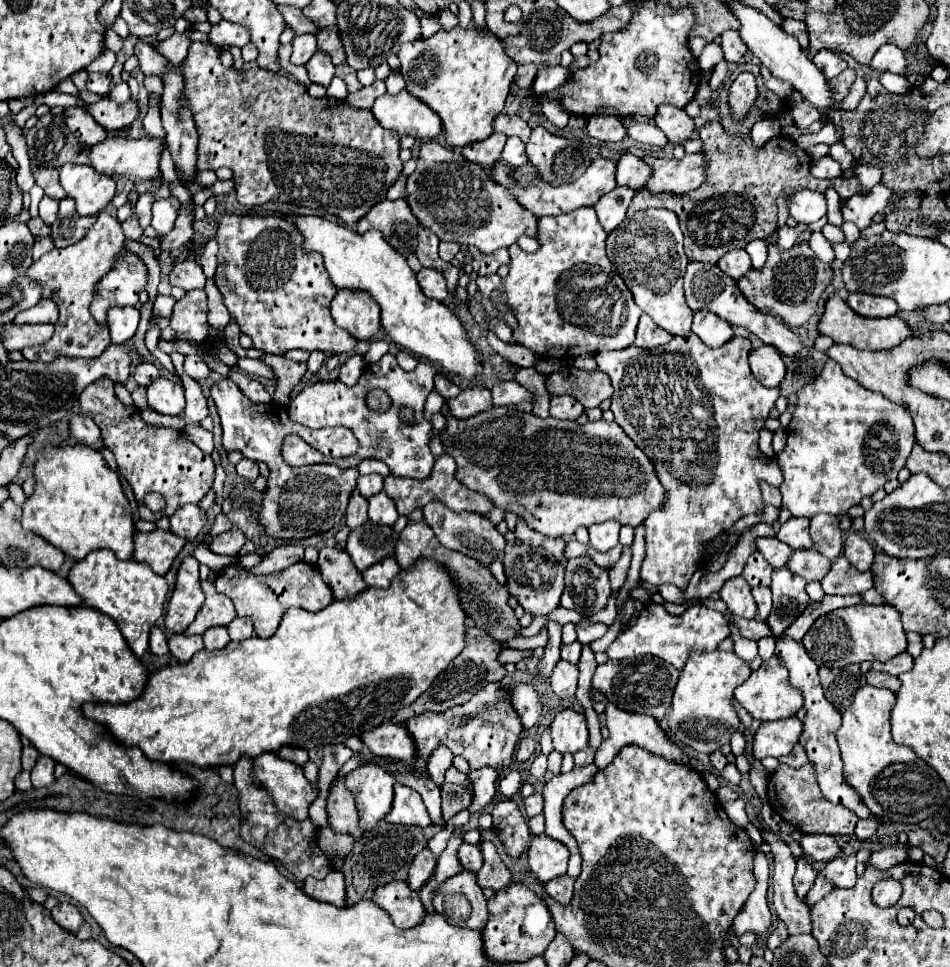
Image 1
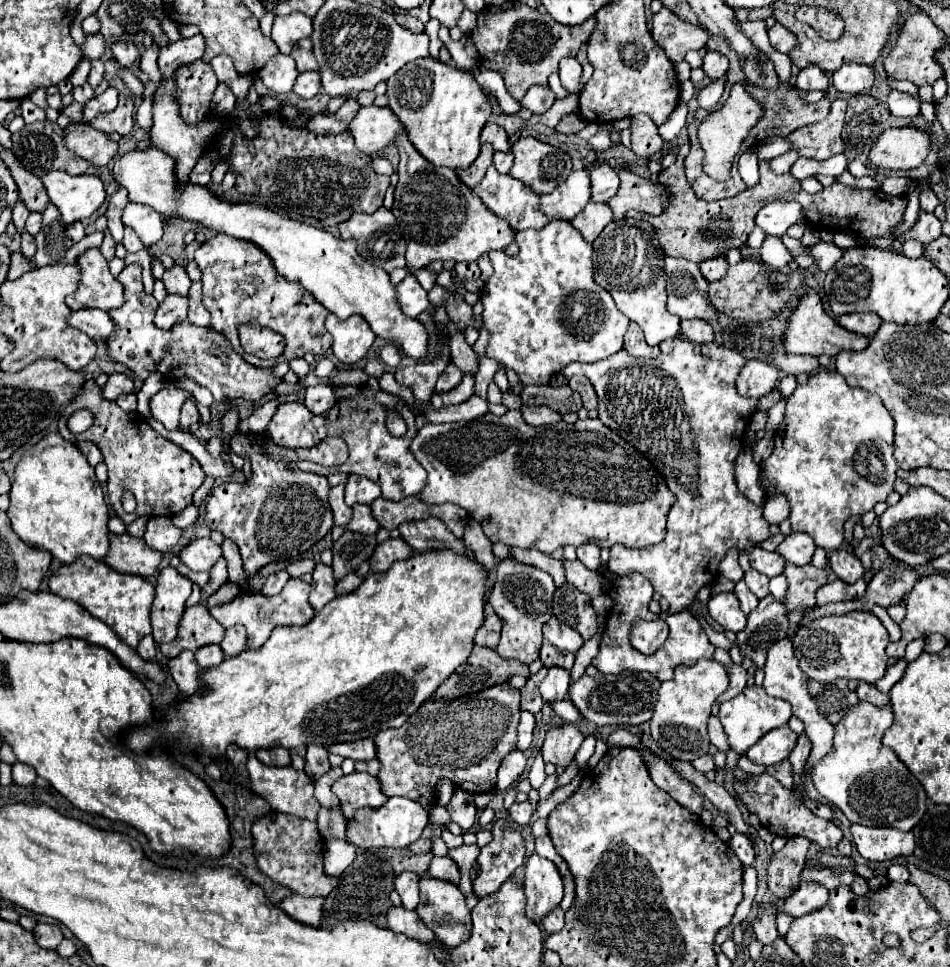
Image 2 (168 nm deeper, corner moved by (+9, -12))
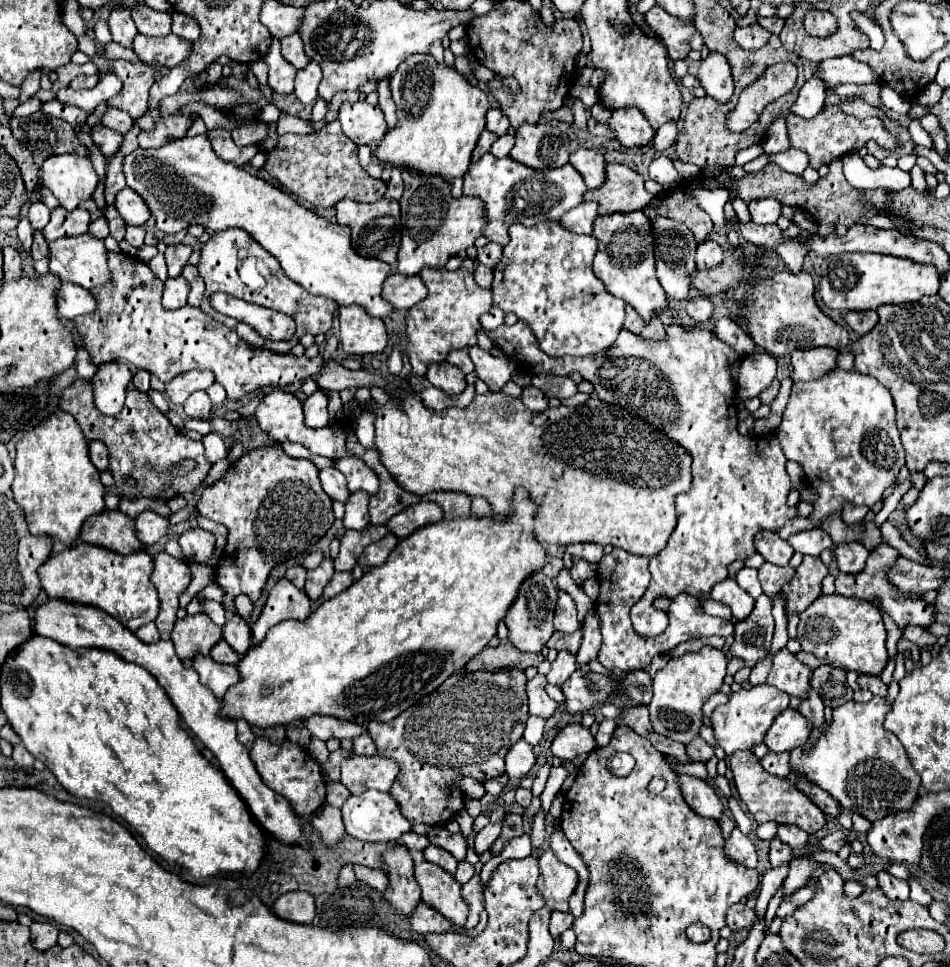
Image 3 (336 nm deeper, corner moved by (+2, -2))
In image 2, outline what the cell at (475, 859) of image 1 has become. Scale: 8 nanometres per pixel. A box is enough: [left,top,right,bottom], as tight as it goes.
[427,858,459,884]

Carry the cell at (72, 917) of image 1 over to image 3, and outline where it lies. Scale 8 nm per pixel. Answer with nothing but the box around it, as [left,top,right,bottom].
[30,922,60,950]

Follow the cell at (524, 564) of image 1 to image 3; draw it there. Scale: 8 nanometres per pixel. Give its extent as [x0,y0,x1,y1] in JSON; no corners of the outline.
[506,570,558,652]

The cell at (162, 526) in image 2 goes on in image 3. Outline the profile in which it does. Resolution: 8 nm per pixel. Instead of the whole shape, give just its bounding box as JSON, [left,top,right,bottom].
[136,512,170,546]

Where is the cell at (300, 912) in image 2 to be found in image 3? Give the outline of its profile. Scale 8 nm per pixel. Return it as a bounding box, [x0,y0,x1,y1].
[274,892,316,924]

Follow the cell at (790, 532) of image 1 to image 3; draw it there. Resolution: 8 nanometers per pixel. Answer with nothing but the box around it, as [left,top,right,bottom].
[788,530,832,556]

